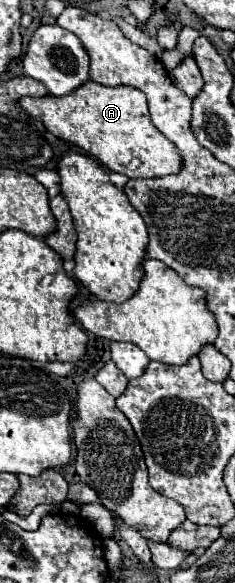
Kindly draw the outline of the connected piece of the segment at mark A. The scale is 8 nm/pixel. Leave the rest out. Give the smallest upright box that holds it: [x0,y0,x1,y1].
[19,81,181,177]

